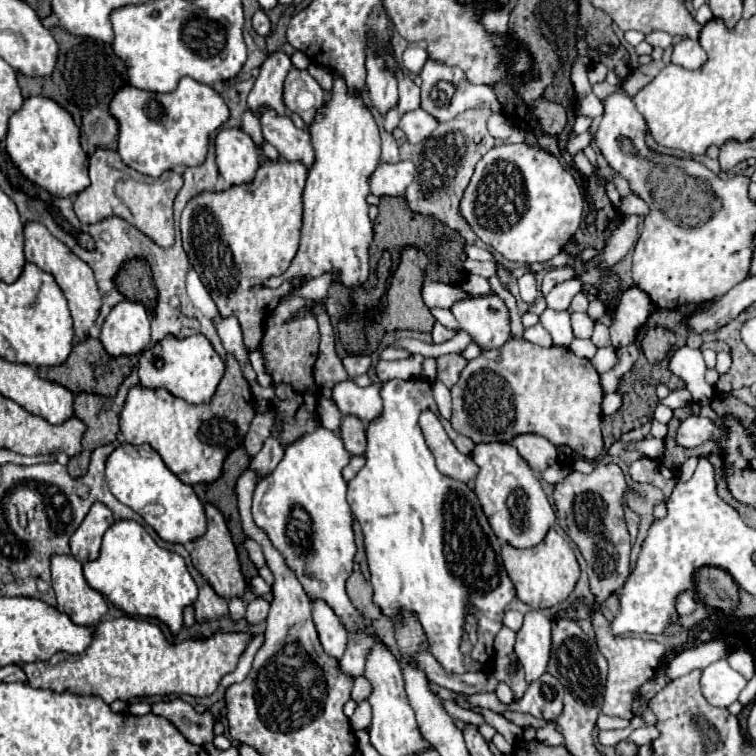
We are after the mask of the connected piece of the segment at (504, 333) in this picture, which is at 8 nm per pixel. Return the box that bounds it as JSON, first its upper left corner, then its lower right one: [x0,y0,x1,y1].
[452,297,510,349]

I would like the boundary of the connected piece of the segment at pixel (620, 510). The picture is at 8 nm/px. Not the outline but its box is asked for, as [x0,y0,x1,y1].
[554,463,632,603]

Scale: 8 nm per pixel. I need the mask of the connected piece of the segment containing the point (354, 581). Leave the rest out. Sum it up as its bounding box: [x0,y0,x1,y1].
[346,521,382,621]

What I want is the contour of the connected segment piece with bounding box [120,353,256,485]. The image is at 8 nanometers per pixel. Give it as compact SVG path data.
M228 353L224 377L206 405L190 405L166 389L146 389L144 385L130 387L120 413L120 431L132 445L152 445L168 469L184 483L212 483L220 477L222 461L244 439L248 425L256 415L252 399L254 395L240 363Z

